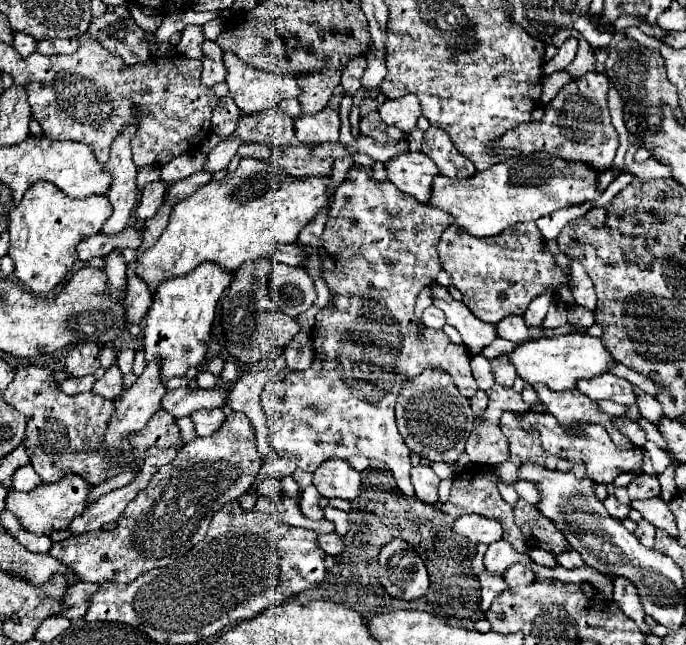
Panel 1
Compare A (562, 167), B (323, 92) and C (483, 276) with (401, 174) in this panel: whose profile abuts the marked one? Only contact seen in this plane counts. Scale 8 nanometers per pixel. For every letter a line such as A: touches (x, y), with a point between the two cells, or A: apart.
A: touches (432, 188)
B: apart
C: apart

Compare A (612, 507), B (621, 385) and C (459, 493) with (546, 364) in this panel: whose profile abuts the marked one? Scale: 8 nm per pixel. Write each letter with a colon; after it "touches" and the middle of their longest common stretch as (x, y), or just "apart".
A: apart
B: touches (592, 378)
C: apart

